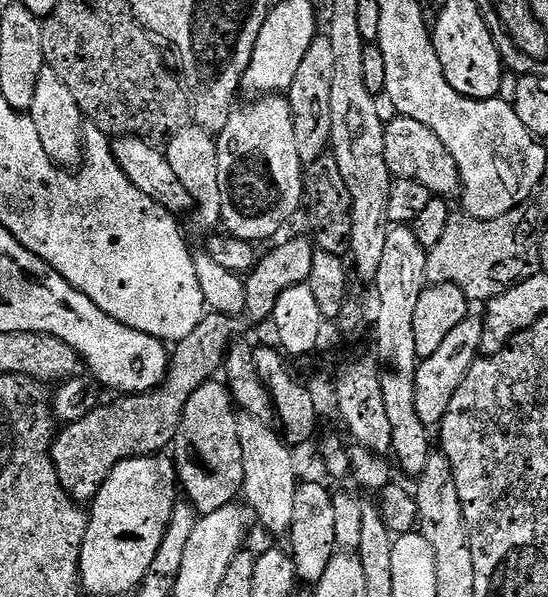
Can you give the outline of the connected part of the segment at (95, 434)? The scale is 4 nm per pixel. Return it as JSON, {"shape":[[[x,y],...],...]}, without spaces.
{"shape":[[[211,310],[204,314],[201,322],[197,322],[196,328],[184,340],[174,345],[167,365],[167,378],[153,391],[120,395],[112,404],[100,403],[99,407],[85,414],[81,422],[73,422],[58,429],[55,442],[51,445],[51,457],[61,478],[63,489],[76,502],[94,500],[103,483],[109,478],[109,474],[121,461],[132,460],[138,456],[153,456],[174,445],[175,435],[181,426],[181,418],[185,414],[189,398],[193,398],[193,393],[201,390],[205,382],[216,379],[220,375],[223,363],[227,360],[227,352],[232,346],[232,341],[236,339],[235,320],[231,316],[234,315],[223,310]]]}

